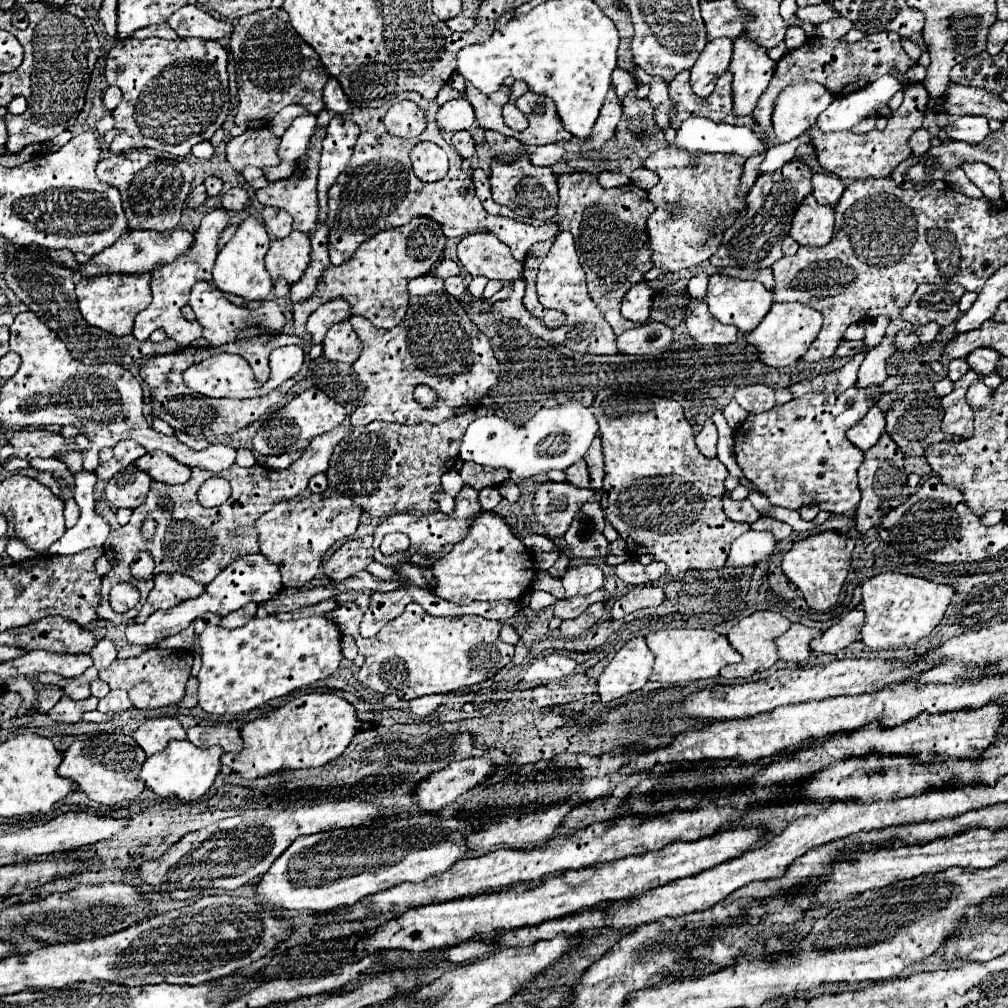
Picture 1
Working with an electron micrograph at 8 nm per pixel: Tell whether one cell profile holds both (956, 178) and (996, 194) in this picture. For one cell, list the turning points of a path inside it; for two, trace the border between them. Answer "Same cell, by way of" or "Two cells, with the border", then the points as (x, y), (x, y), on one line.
Two cells, with the border (961, 168), (961, 170), (964, 170), (966, 177), (982, 191), (983, 196)

